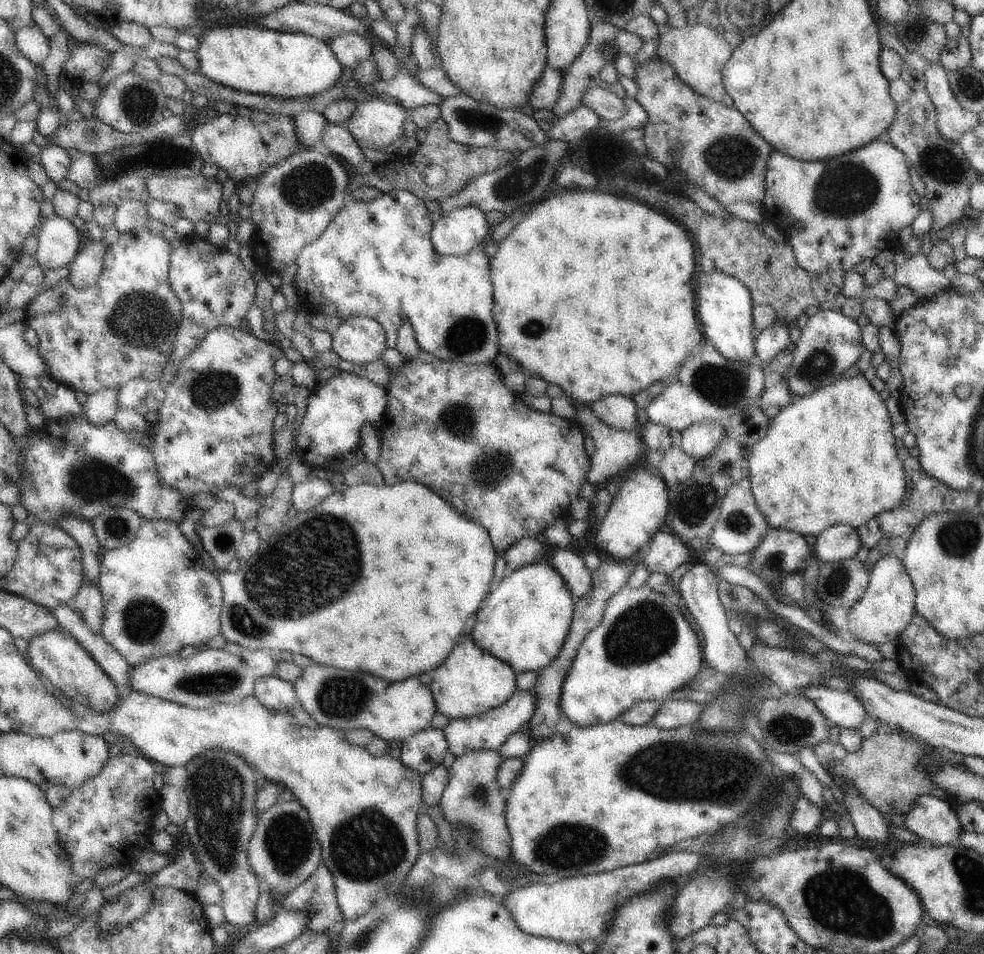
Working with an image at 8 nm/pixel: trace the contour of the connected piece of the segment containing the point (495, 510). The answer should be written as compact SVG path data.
M422 349L416 360L405 362L387 394L389 404L384 419L381 421L382 432L380 432L379 438L382 452L376 462L377 468L383 475L385 485L414 480L414 482L428 486L430 490L434 490L434 494L440 494L440 498L446 498L446 502L450 502L466 520L484 526L497 555L504 555L512 544L520 542L522 538L541 539L548 526L552 526L558 518L569 516L568 507L581 496L581 488L586 483L586 474L591 466L591 458L586 452L581 426L575 420L566 420L566 418L560 418L551 412L539 412L528 408L520 396L506 387L503 374L500 373L494 362L486 362L486 364L464 364L464 362L454 362L454 360L450 362L450 360L440 360L434 354Z

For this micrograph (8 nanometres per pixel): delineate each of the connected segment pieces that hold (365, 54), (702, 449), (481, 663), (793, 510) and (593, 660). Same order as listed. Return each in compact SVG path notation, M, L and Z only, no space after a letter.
M348 32L344 36L337 37L331 42L329 48L334 52L342 68L348 72L369 60L373 50L370 42L356 32Z
M702 422L681 431L681 448L697 460L709 458L722 439L725 428L720 422Z
M476 615L468 620L468 626L464 628L456 648L448 659L431 673L432 684L429 688L436 700L436 713L450 718L450 721L482 716L488 710L506 704L517 688L517 675L513 667L508 666L504 660L480 650L472 642L472 628L476 622Z
M858 374L854 378L844 378L840 376L834 384L816 390L810 396L793 396L790 404L771 421L771 426L768 428L766 435L762 440L756 442L752 446L752 451L749 456L749 480L751 481L751 490L754 494L756 506L760 508L762 516L768 522L768 529L778 528L778 530L790 530L802 534L802 537L813 536L816 538L820 532L834 526L834 524L848 524L854 529L858 529L864 522L877 518L882 512L892 510L896 506L900 507L904 498L907 497L909 483L906 481L906 472L904 472L903 461L896 458L896 446L894 446L894 436L892 436L892 426L890 424L890 414L886 403L882 400L882 396L866 379L864 374Z
M624 584L608 600L603 620L594 628L578 650L572 668L568 670L562 696L561 712L576 726L599 726L617 720L630 706L643 701L662 701L672 692L693 685L695 678L701 674L703 650L698 640L698 631L690 626L684 614L680 614L670 604L656 586L632 588Z

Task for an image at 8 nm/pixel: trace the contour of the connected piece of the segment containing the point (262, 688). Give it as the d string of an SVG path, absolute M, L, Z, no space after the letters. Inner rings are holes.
M264 676L255 682L254 695L266 708L276 712L288 712L298 707L298 696L294 692L294 684L281 680L276 676Z

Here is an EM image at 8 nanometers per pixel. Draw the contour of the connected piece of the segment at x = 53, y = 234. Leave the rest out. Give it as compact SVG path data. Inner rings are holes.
M43 218L34 234L38 242L33 257L42 270L66 267L78 253L79 234L66 218Z

